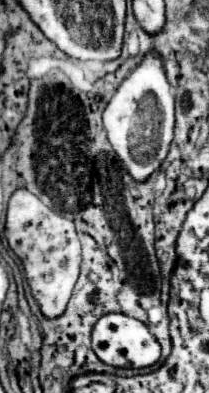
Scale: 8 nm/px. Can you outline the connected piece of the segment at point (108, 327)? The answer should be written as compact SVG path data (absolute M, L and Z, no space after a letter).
M105 314L93 326L93 352L97 358L109 366L117 368L147 368L153 366L161 356L161 346L157 344L151 330L137 318L125 314Z

